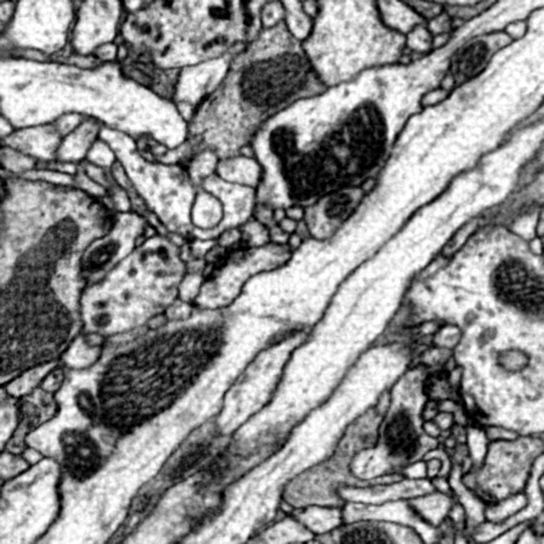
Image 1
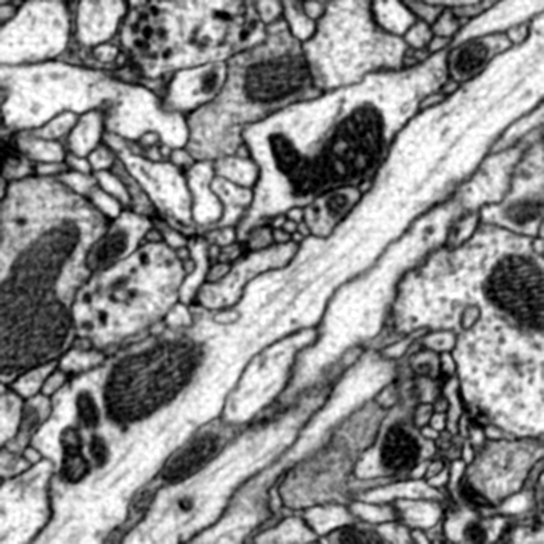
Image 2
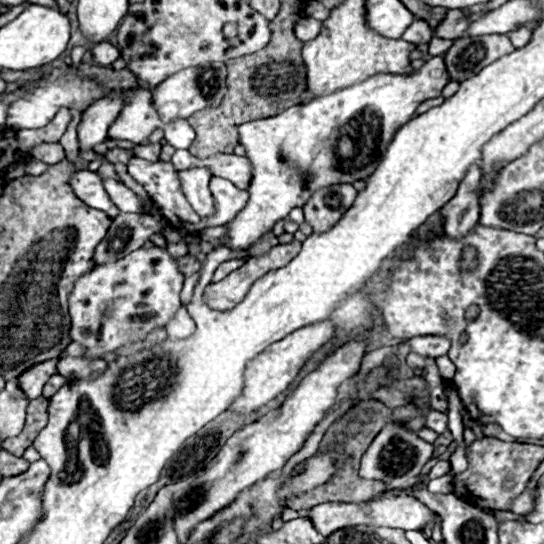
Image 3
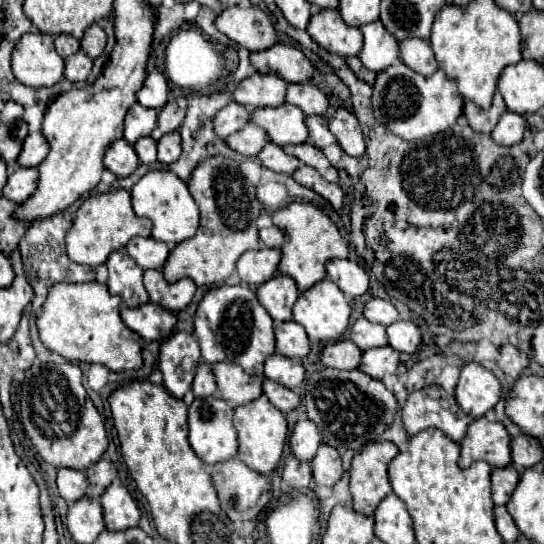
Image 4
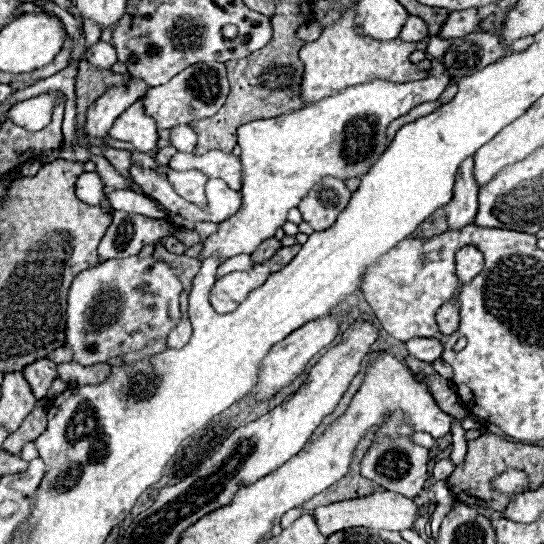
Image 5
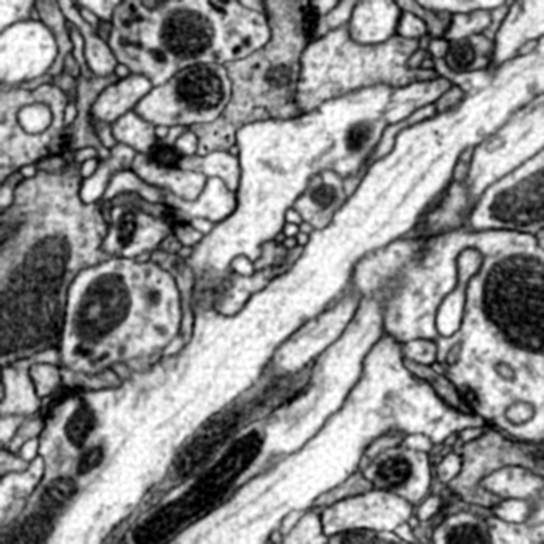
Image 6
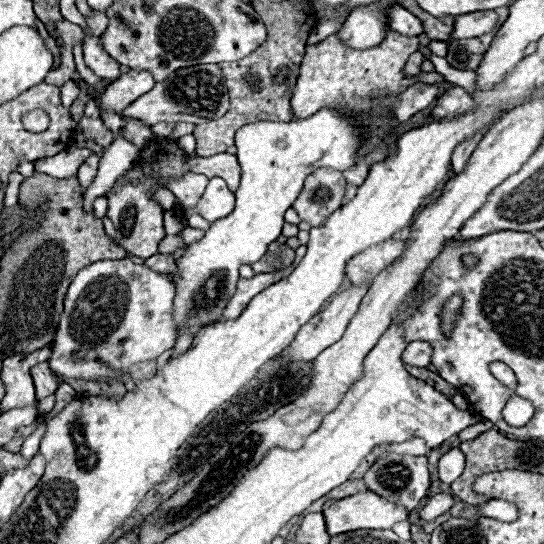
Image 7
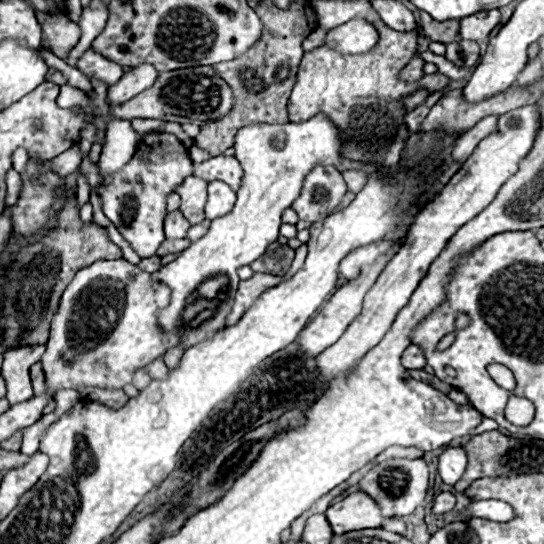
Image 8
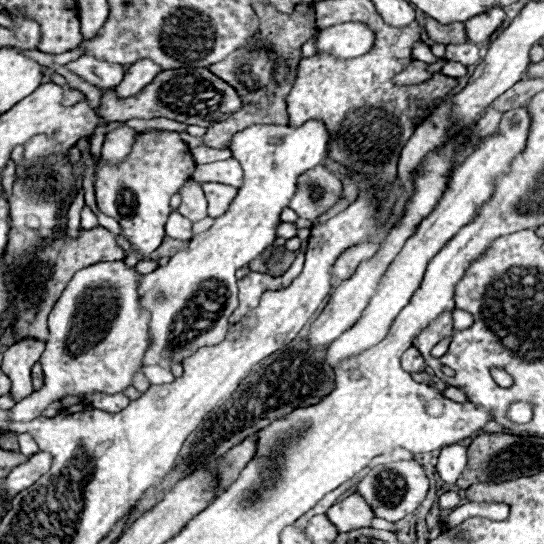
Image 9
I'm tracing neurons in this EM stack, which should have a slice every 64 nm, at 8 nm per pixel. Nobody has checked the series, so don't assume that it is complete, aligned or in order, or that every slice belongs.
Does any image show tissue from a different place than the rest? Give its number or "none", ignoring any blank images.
4

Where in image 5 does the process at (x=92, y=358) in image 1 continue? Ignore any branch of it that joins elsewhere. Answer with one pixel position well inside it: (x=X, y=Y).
(x=73, y=374)

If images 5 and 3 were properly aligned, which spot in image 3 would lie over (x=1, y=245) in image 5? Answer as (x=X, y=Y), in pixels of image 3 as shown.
(x=1, y=245)

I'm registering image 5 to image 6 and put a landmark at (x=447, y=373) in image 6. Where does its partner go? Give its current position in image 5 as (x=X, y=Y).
(x=447, y=373)

